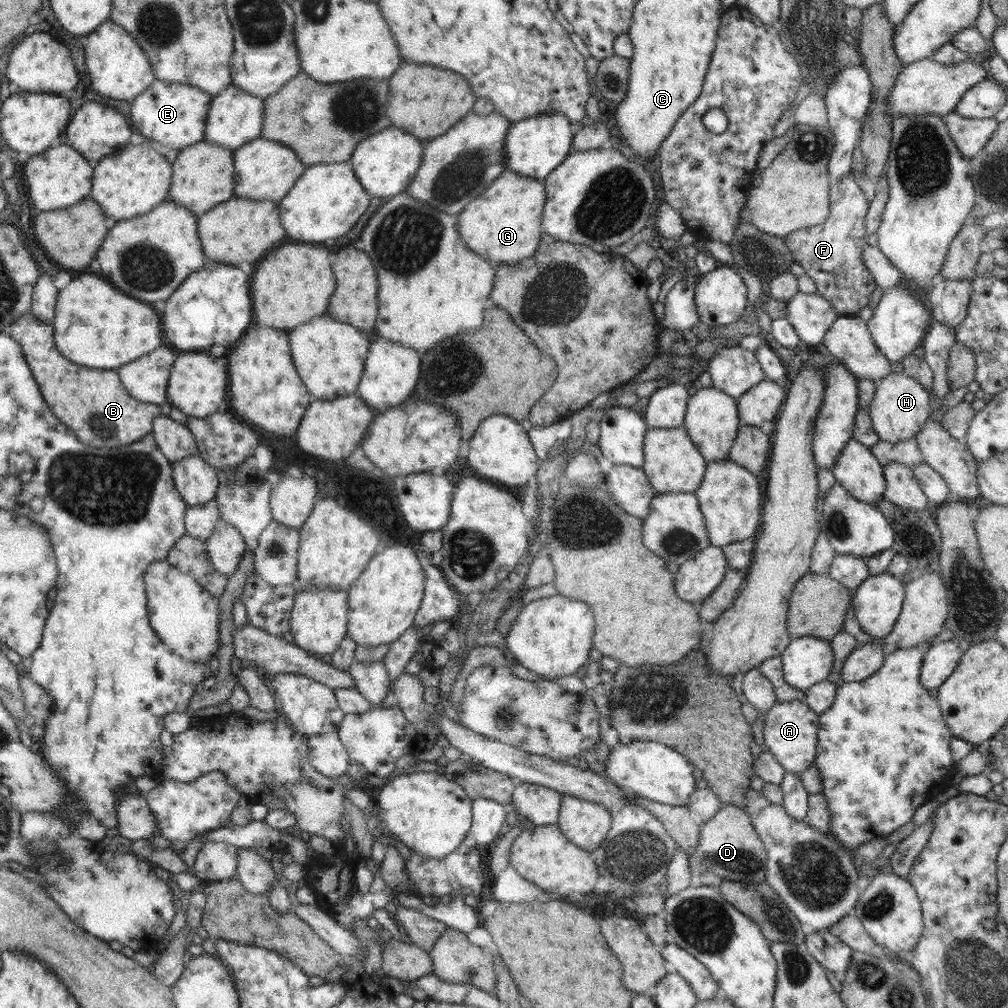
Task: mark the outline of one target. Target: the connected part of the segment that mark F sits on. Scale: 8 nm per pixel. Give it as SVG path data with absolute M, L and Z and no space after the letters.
M852 172L830 186L830 214L826 220L813 227L791 232L785 237L786 247L790 249L795 262L815 282L816 293L828 300L838 315L857 316L862 308L868 307L877 286L862 255L869 246L865 225L869 202L852 177Z

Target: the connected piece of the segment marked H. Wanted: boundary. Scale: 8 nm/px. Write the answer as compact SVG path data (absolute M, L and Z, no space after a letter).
M888 373L876 385L874 398L867 412L870 415L874 432L880 441L892 444L913 438L933 414L931 394L911 376L902 373Z

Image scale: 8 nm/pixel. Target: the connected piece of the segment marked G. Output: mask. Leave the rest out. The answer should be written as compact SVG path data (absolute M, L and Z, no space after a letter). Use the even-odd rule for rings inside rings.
M504 170L502 174L498 175L494 182L489 185L489 187L480 195L478 195L476 198L473 198L466 206L459 212L457 215L458 222L457 227L458 230L460 230L460 235L462 235L462 239L464 239L464 243L466 243L466 246L475 252L478 256L481 256L484 260L487 260L492 265L497 266L500 265L502 262L504 264L517 264L521 260L524 259L532 259L533 254L540 248L540 240L543 236L543 229L541 228L541 222L542 222L542 213L544 210L544 205L546 202L546 191L544 188L544 183L542 180L538 180L537 178L529 178L528 176L520 176L516 175L516 173L510 171L510 170Z

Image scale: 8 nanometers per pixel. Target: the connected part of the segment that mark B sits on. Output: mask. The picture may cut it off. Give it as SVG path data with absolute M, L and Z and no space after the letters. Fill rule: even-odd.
M30 312L21 316L6 331L20 344L46 404L80 442L96 448L118 448L152 432L153 418L162 413L161 405L132 398L114 369L88 368L64 358L56 348L50 323L41 322Z

